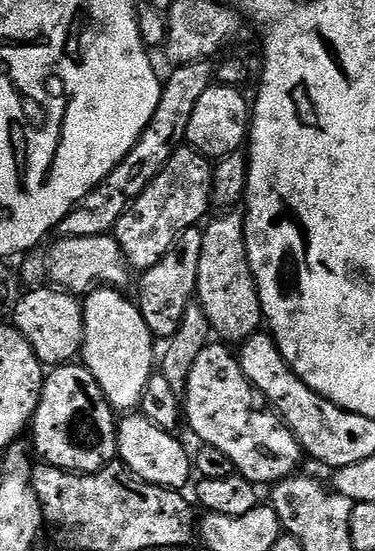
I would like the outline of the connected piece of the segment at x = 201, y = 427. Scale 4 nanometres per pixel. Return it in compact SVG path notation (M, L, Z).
M211 344L200 352L200 356L196 356L196 364L192 364L192 372L188 372L184 391L184 418L188 426L190 422L190 430L199 438L199 443L220 448L220 452L225 452L228 460L232 460L235 471L249 482L282 482L297 471L294 469L304 459L304 451L296 436L271 409L262 393L250 383L248 376L244 376L244 368L240 368L235 351L229 345Z

